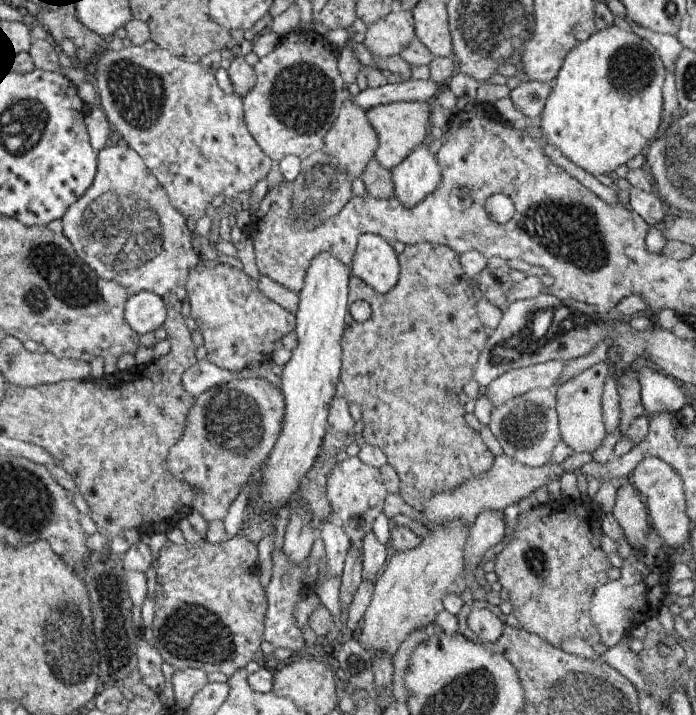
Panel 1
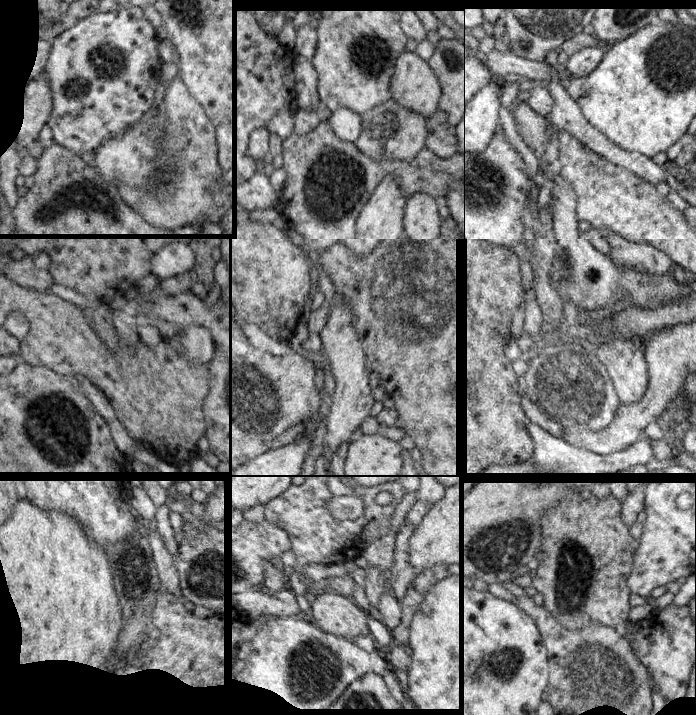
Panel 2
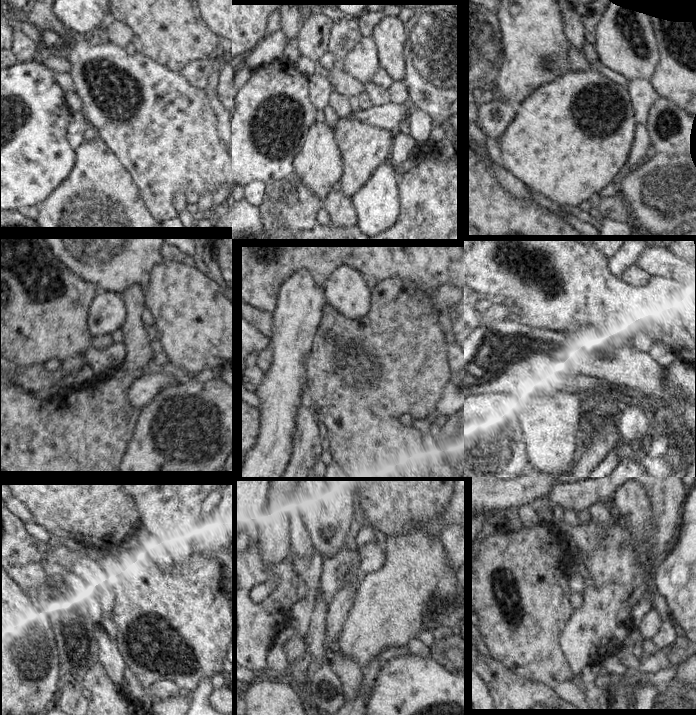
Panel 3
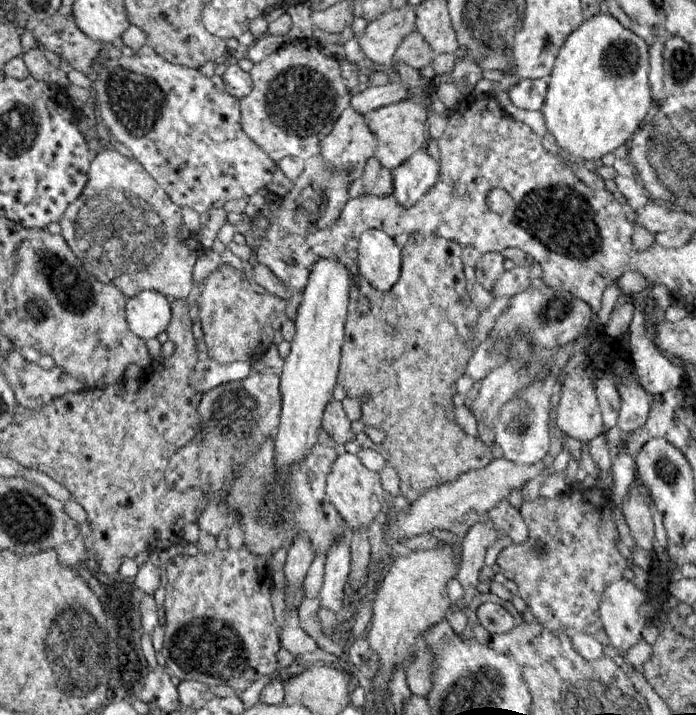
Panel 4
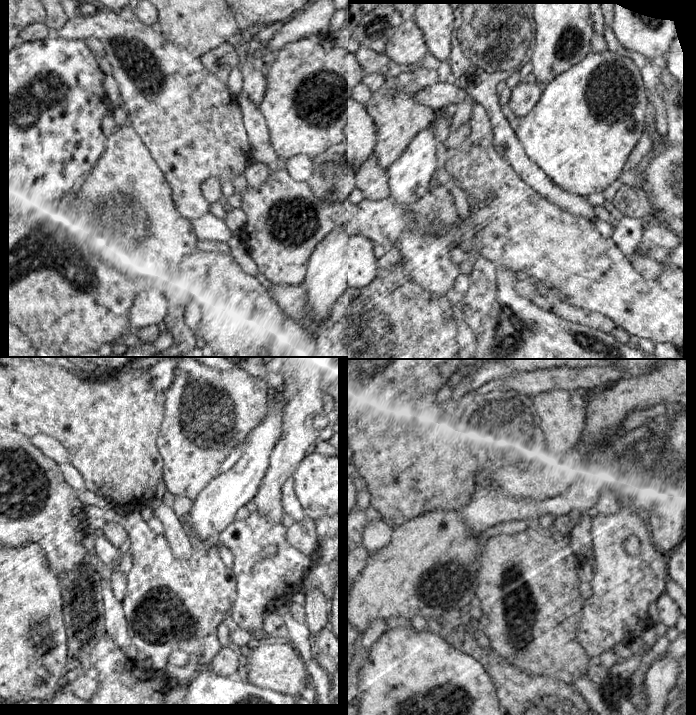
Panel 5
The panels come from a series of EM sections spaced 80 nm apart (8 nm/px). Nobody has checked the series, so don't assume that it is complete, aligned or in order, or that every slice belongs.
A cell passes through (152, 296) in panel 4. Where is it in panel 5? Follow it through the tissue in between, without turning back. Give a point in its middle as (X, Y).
(149, 309)

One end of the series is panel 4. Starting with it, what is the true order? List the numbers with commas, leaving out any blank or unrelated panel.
4, 1, 3, 5, 2

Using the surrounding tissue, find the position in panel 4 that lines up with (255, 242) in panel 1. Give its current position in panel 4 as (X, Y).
(257, 238)

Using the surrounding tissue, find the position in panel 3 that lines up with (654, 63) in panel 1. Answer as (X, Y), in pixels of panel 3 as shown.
(625, 102)

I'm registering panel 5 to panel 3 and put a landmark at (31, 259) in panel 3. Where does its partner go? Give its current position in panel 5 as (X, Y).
(70, 256)

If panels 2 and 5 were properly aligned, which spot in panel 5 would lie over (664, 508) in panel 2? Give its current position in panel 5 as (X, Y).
(614, 553)

